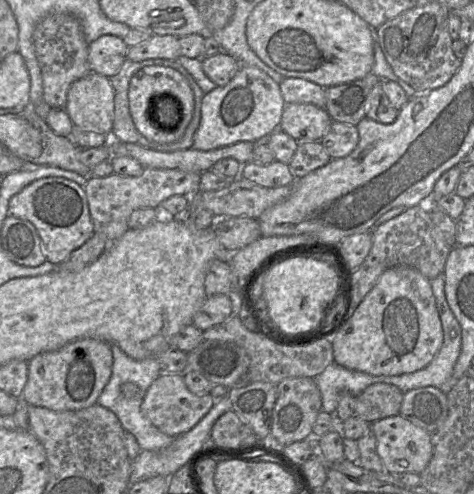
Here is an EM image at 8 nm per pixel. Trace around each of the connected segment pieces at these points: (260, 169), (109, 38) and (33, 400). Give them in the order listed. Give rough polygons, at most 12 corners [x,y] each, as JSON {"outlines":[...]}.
{"outlines":[[[276,160],[253,161],[239,176],[267,188],[295,180],[289,165]],[[104,34],[88,45],[90,71],[107,78],[127,58],[128,46]],[[81,338],[28,361],[21,398],[76,411],[112,374],[110,345]]]}

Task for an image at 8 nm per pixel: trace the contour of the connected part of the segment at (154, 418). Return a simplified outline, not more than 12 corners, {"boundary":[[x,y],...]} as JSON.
{"boundary":[[161,373],[141,412],[161,432],[190,431],[216,400]]}

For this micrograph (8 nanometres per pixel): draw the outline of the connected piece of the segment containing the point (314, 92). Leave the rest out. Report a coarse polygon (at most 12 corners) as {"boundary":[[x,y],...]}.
{"boundary":[[302,78],[279,85],[286,104],[325,109],[326,89]]}

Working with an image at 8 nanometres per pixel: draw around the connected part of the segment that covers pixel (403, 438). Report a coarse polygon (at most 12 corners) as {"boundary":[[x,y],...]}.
{"boundary":[[400,414],[371,428],[385,471],[420,474],[431,434]]}

